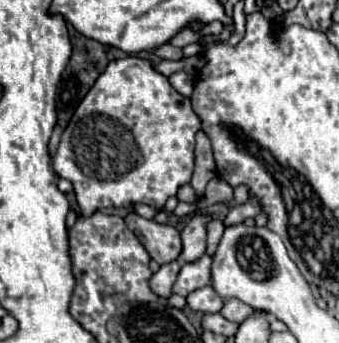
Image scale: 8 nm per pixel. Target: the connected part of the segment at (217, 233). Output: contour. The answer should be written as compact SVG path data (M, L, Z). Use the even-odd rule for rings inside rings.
M213 219L213 221L207 225L207 231L209 231L209 235L207 235L207 237L209 237L209 241L207 241L207 255L213 257L217 245L219 245L219 239L221 239L221 235L223 235L223 229L225 229L225 225L221 225L219 219Z

